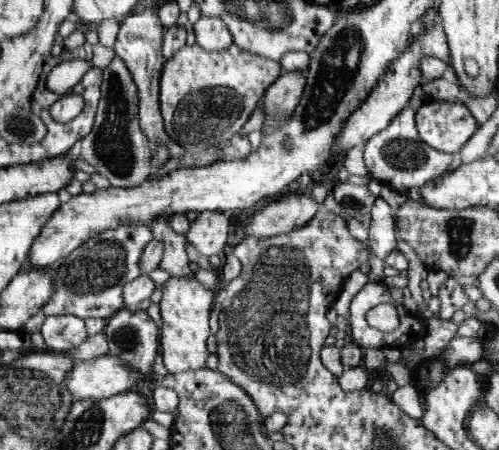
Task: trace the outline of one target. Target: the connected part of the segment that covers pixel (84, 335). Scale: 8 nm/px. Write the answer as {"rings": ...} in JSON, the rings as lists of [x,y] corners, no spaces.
{"rings":[[[46,315],[41,334],[46,345],[56,351],[67,352],[88,338],[87,322],[73,315]]]}

